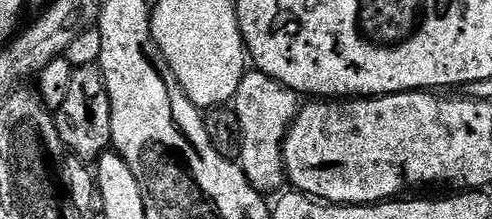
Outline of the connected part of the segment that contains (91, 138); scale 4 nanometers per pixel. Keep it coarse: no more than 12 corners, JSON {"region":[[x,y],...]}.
{"region":[[100,66],[72,68],[55,111],[66,152],[95,161],[111,147]]}

